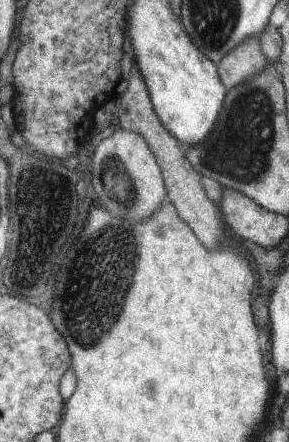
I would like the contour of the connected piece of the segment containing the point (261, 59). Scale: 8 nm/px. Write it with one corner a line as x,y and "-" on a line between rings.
248,37
222,57
217,72
228,90
259,73
267,64
259,38

